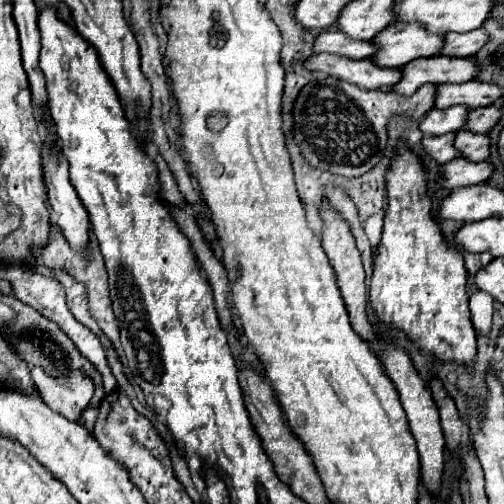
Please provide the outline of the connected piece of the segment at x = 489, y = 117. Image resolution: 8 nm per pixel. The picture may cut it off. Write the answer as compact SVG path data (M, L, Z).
M498 104L470 110L462 130L470 130L470 132L476 132L476 134L486 134L496 124L498 118L500 118L500 106Z

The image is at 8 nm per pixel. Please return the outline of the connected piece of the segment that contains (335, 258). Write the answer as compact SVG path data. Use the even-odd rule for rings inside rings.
M324 204L320 208L320 218L324 220L324 240L322 240L322 248L338 276L338 286L340 286L340 292L342 292L342 298L346 302L346 308L348 308L348 314L350 314L350 322L352 322L352 328L368 342L372 342L376 338L376 334L372 332L372 326L366 318L366 286L364 286L364 268L362 268L362 260L360 260L360 252L356 250L356 244L354 244L354 238L350 234L350 228L348 224L340 218L340 214L336 214L328 204Z

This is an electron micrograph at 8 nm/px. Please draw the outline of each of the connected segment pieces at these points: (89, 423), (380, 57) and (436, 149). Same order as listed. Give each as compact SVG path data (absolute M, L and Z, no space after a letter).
M88 408L80 414L78 422L80 426L84 426L88 432L94 432L94 424L96 424L96 418L98 418L98 408Z
M390 24L378 32L372 40L376 54L370 56L380 68L400 68L408 60L420 56L436 56L442 48L442 36L432 36L420 28L420 24Z
M454 132L442 134L442 136L424 136L422 138L424 152L434 158L438 164L446 164L448 160L460 156L454 148Z

